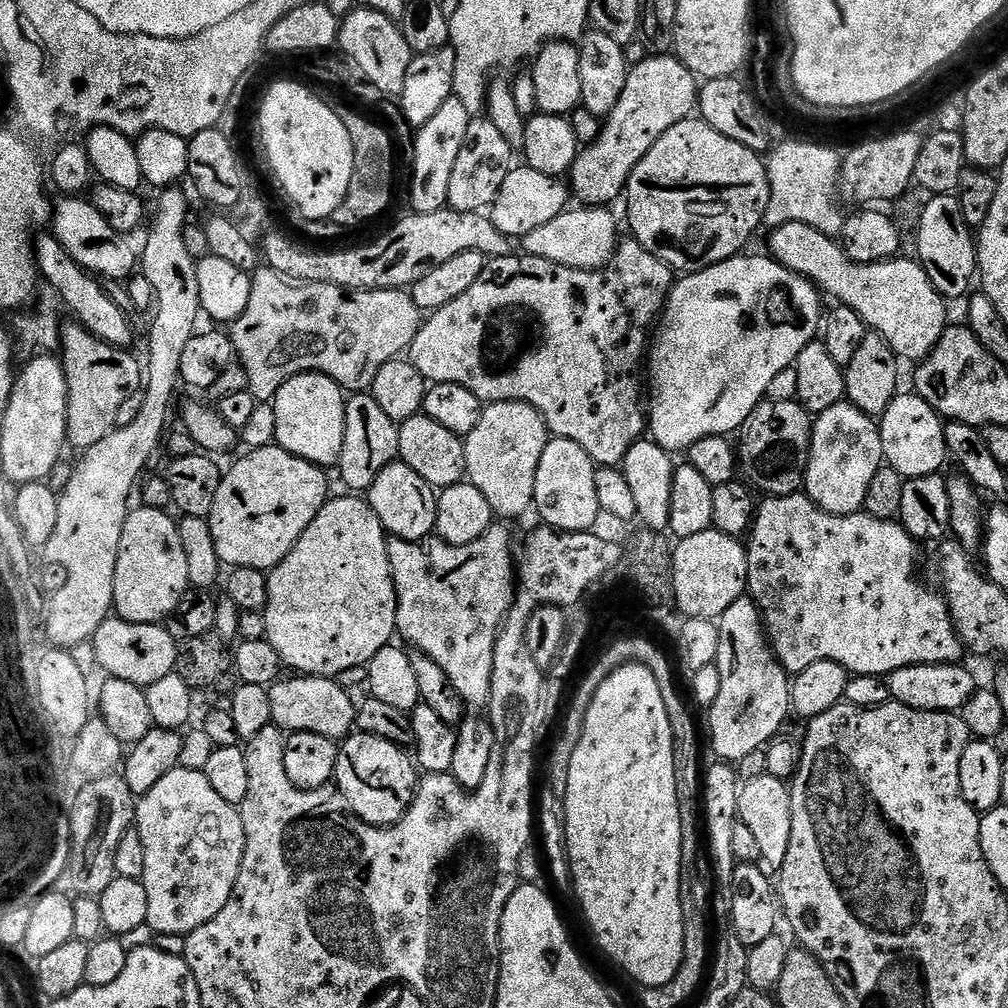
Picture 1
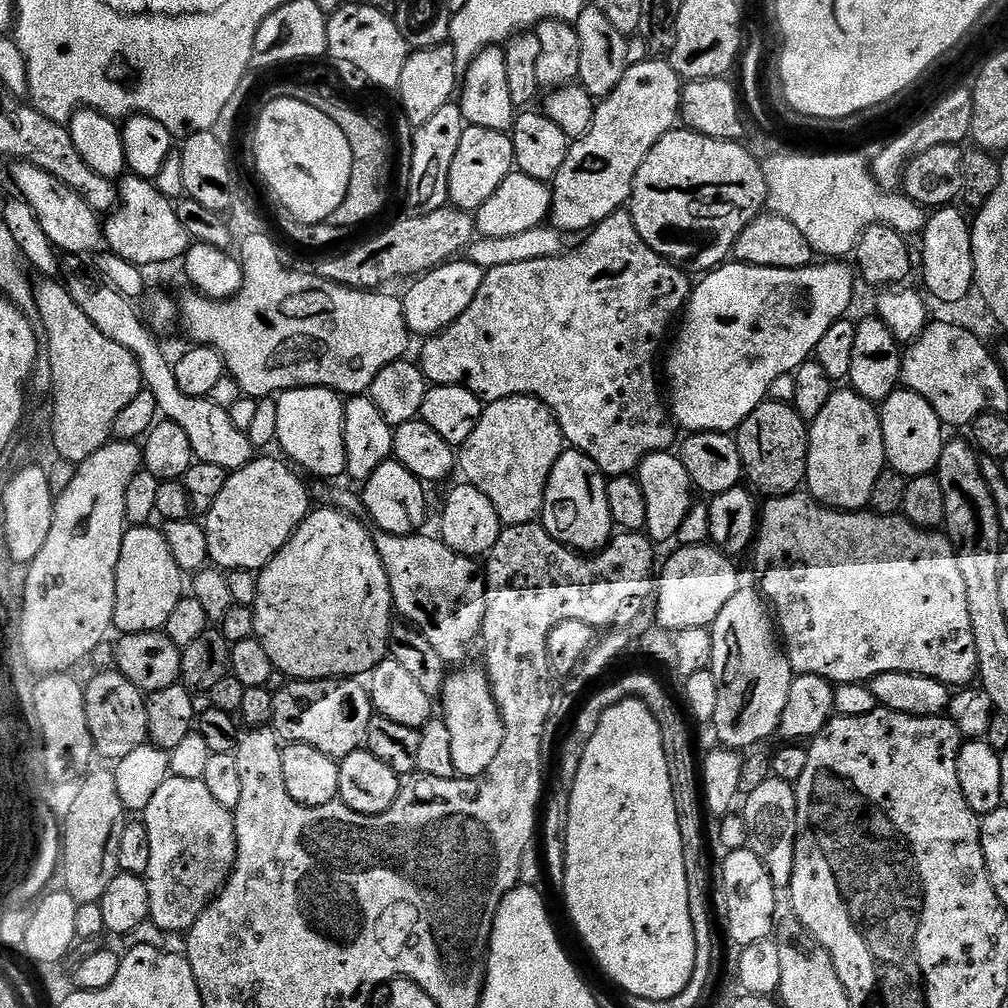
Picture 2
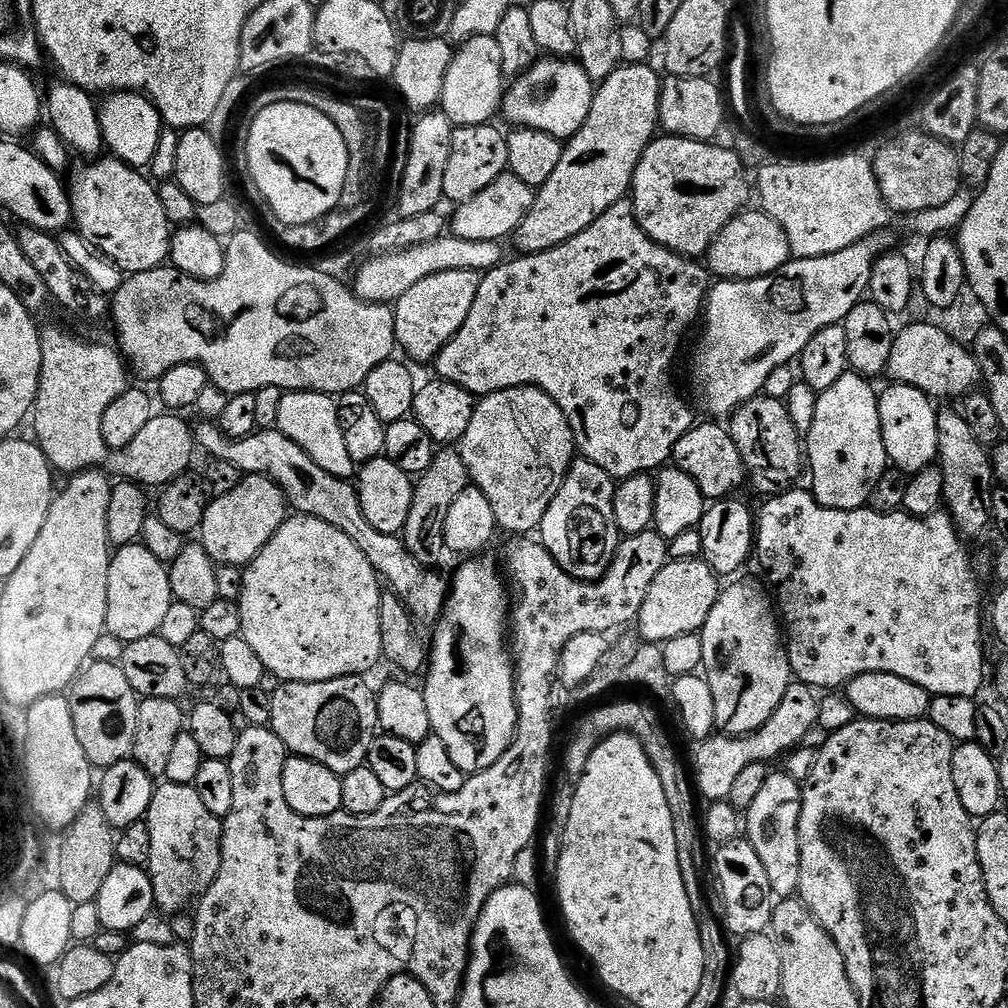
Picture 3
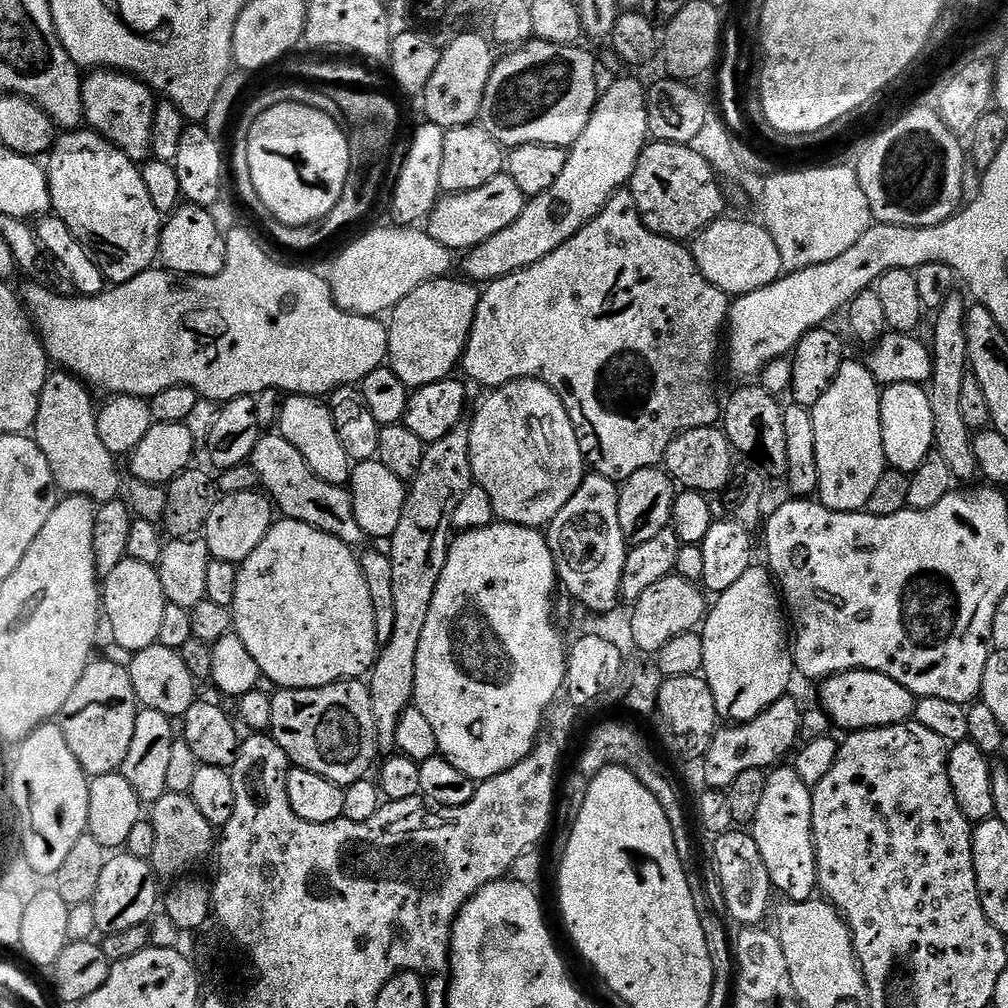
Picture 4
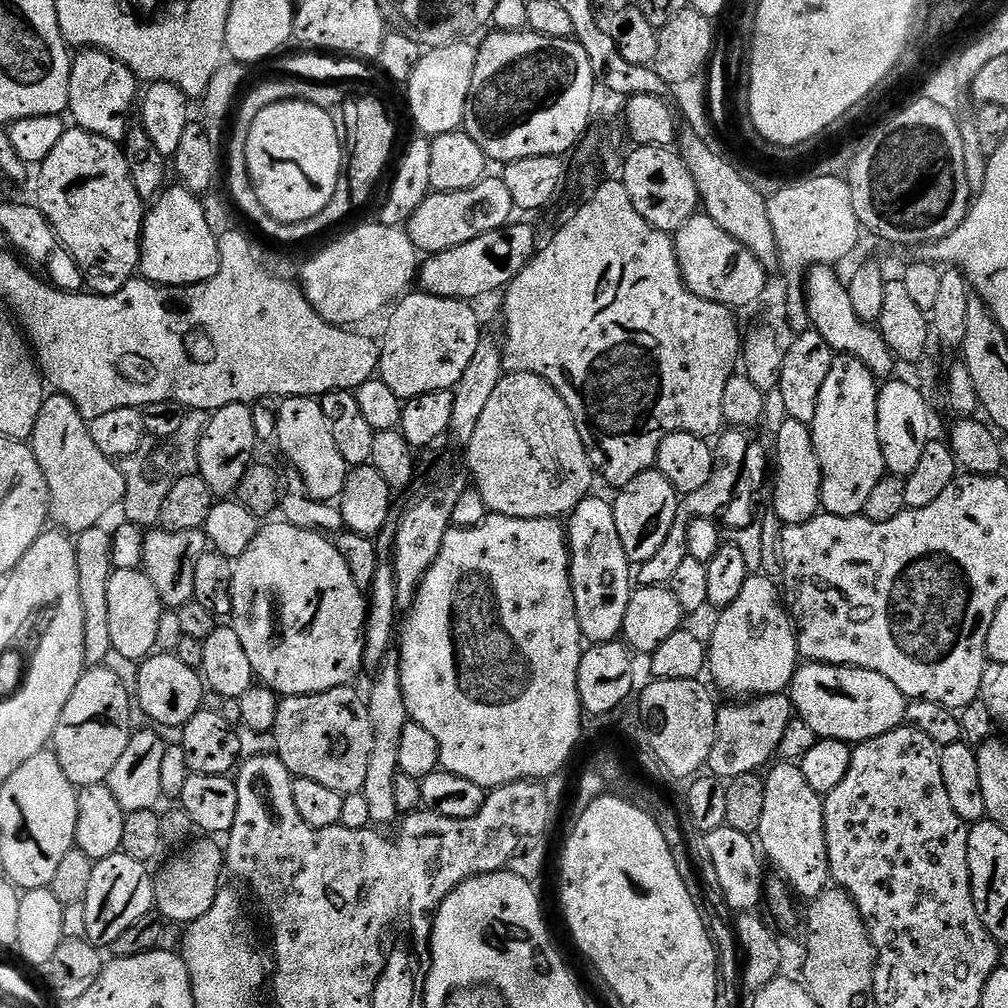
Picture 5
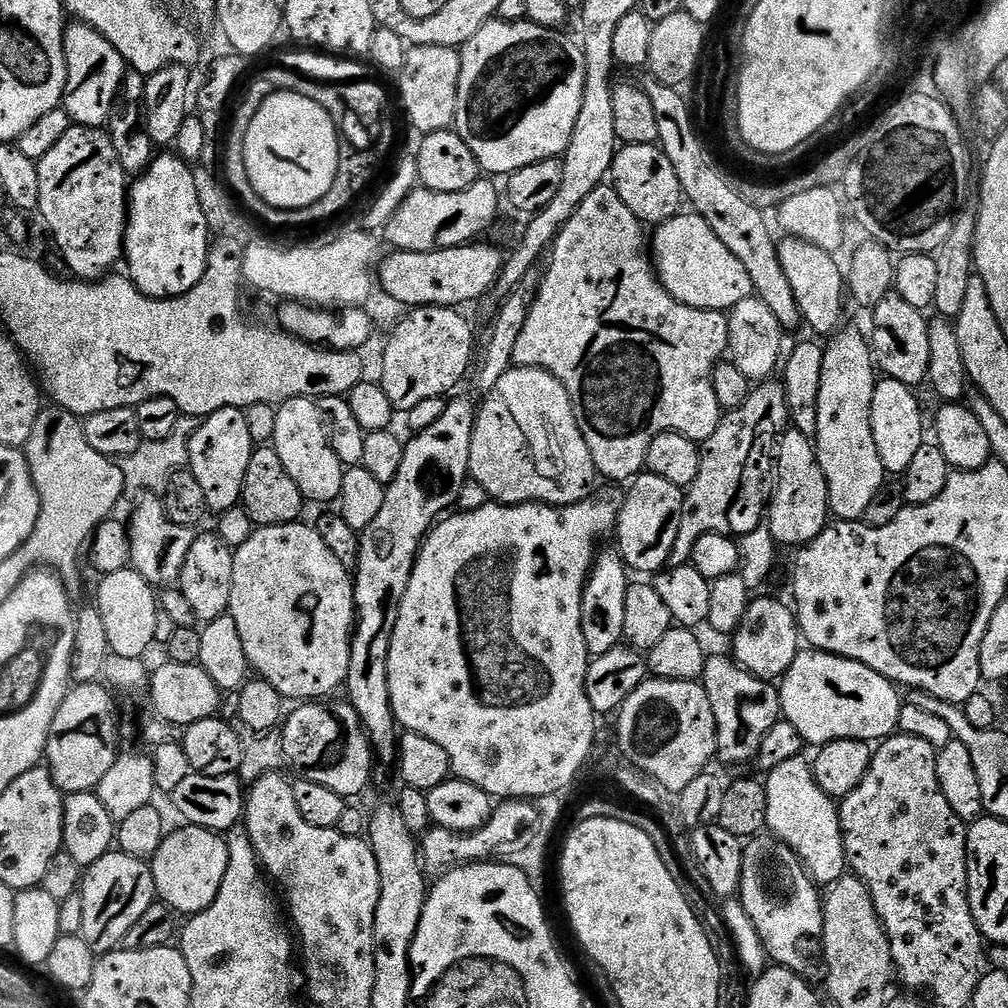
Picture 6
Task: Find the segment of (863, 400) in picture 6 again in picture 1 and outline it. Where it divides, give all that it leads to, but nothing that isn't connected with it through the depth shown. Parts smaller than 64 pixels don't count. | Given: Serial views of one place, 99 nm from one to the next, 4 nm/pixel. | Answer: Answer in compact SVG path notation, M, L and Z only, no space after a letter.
M847 402L830 406L815 417L808 462L803 491L821 510L835 516L861 511L870 482L885 463L877 421Z

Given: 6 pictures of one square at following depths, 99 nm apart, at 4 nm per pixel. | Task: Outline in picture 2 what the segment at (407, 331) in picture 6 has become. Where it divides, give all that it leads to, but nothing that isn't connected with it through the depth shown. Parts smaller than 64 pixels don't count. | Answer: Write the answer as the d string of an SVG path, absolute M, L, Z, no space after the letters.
M453 258L447 264L439 264L422 276L411 281L408 293L403 293L404 317L409 333L413 337L427 338L435 336L443 328L449 328L453 322L474 302L474 294L484 281L485 269L474 266L467 258Z

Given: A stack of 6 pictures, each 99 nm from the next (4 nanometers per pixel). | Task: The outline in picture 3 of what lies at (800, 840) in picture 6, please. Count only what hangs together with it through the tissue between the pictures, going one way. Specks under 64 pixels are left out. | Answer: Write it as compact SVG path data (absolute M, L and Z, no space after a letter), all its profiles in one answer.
M784 770L769 771L762 791L758 798L754 798L754 806L750 806L746 813L746 839L754 846L758 858L762 858L762 866L766 869L766 878L770 878L773 897L792 898L799 893L802 878L802 850L798 838L798 822L802 814L802 784L788 776Z

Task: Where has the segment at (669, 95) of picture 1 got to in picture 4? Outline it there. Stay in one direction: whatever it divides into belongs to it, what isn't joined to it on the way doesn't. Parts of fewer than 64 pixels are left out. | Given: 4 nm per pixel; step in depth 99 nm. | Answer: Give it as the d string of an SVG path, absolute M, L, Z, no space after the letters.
M616 80L605 92L603 89L586 130L582 130L580 137L573 142L566 166L554 181L554 186L550 186L546 194L531 197L522 214L518 214L506 230L498 230L494 238L471 249L465 255L468 257L464 260L463 275L472 282L501 280L526 266L534 266L534 262L558 250L558 246L589 224L604 209L606 202L610 202L610 198L631 181L638 158L649 139L647 101L645 85L636 80Z

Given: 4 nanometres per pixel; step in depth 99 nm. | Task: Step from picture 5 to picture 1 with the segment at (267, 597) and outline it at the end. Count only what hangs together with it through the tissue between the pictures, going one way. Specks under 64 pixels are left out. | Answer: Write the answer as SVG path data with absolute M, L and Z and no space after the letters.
M356 494L343 495L337 500L329 499L318 510L314 522L294 542L294 550L267 573L268 601L263 611L266 638L274 646L281 665L285 669L293 668L291 671L296 674L340 678L351 668L363 669L397 635L396 587L388 557L389 537L367 499Z

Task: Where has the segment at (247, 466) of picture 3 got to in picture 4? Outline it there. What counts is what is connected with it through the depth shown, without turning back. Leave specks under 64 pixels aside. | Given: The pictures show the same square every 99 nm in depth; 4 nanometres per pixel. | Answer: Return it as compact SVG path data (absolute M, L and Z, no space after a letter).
M261 435L252 451L250 463L260 479L259 487L281 517L306 522L349 546L365 543L362 526L358 526L358 518L354 518L351 491L345 485L331 484L318 478L318 474L310 470L306 458L302 458L302 454L298 454L298 450L294 450L294 446L290 446L284 436Z

